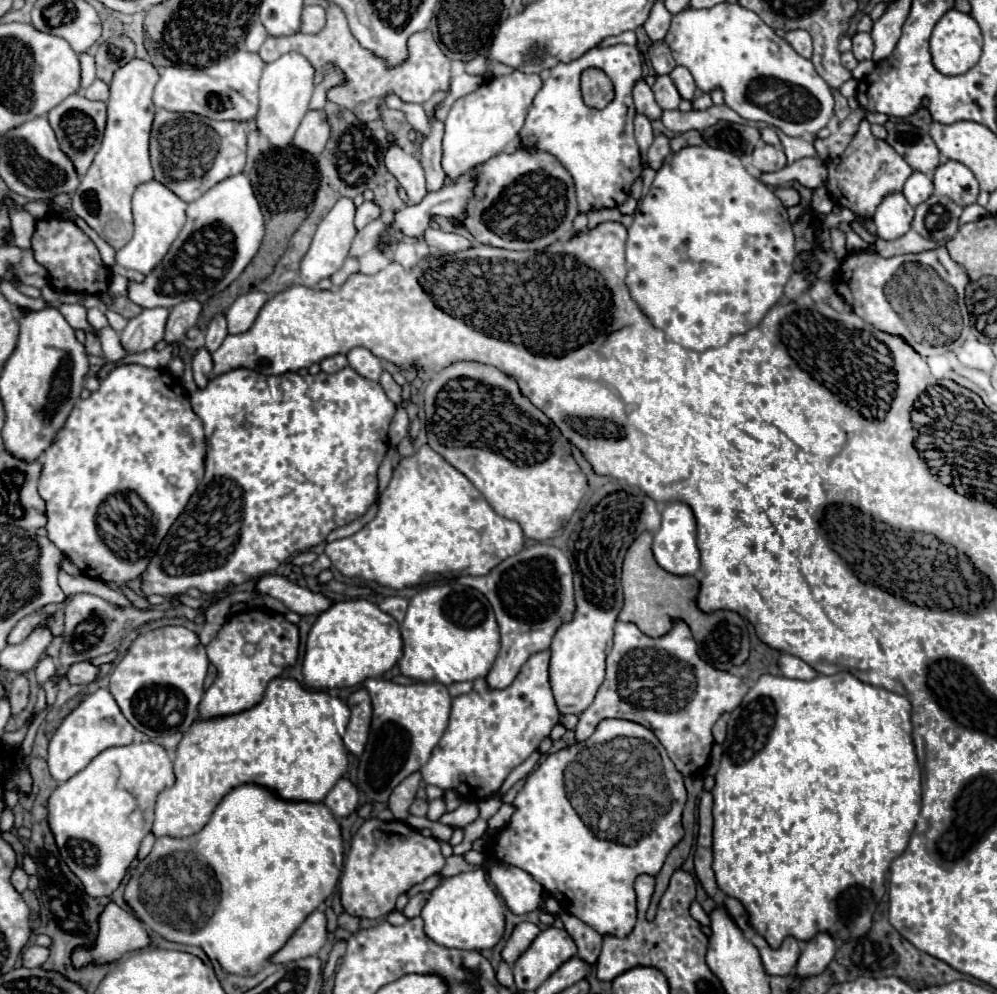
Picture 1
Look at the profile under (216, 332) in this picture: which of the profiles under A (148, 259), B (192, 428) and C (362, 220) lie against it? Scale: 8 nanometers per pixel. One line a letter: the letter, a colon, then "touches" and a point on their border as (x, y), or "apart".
A: apart
B: apart
C: apart

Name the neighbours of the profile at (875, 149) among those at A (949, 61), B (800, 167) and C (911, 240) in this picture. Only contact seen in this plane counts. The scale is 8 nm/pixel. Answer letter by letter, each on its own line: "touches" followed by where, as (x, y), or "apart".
A: apart
B: touches (827, 173)
C: apart

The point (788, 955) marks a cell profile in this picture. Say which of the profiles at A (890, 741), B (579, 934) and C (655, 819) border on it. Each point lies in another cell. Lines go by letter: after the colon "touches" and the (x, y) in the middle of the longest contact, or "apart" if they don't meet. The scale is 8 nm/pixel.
A: touches (780, 944)
B: apart
C: apart

